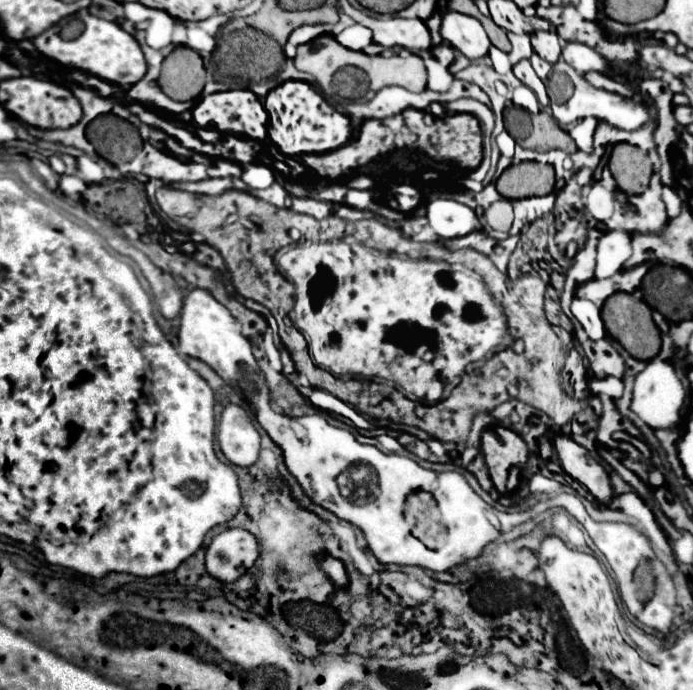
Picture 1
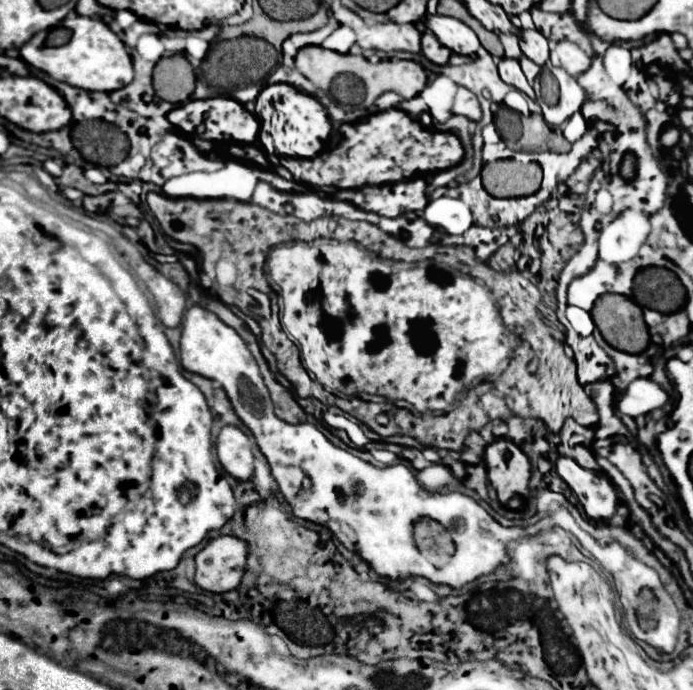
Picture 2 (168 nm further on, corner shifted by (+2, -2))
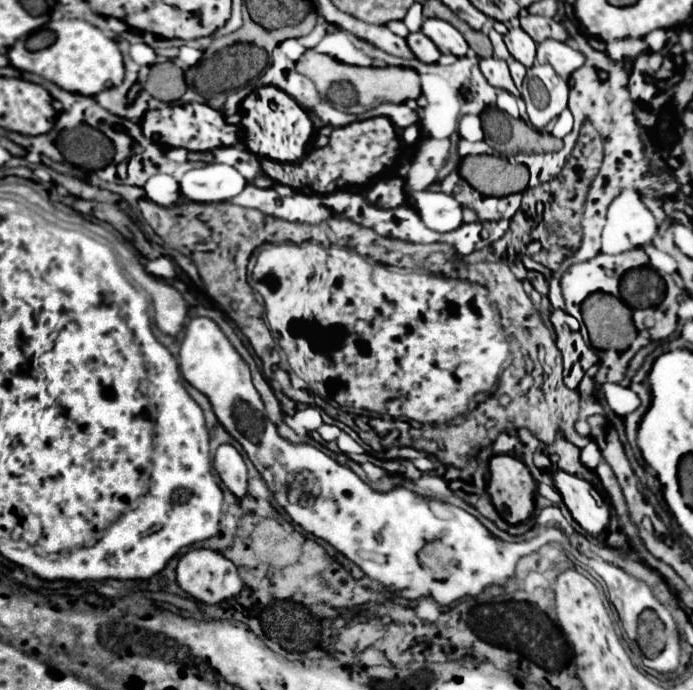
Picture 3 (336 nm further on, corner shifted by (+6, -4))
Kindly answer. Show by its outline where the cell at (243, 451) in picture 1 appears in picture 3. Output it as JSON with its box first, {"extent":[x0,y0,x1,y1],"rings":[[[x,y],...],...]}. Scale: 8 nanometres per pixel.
{"extent":[213,444,247,498],"rings":[[[223,444],[217,448],[213,466],[215,466],[221,482],[237,498],[243,498],[247,494],[247,466],[243,462],[243,456],[231,444]]]}

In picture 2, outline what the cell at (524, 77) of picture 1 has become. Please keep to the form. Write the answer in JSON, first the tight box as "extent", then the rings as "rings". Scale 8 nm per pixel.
{"extent":[499,58,535,100],"rings":[[[503,58],[501,64],[499,64],[499,74],[501,74],[501,78],[503,78],[507,84],[515,86],[517,90],[521,90],[523,94],[527,94],[529,98],[535,100],[535,92],[533,92],[531,84],[527,82],[527,78],[525,78],[525,74],[523,74],[523,70],[521,70],[521,66],[519,66],[517,60]]]}

